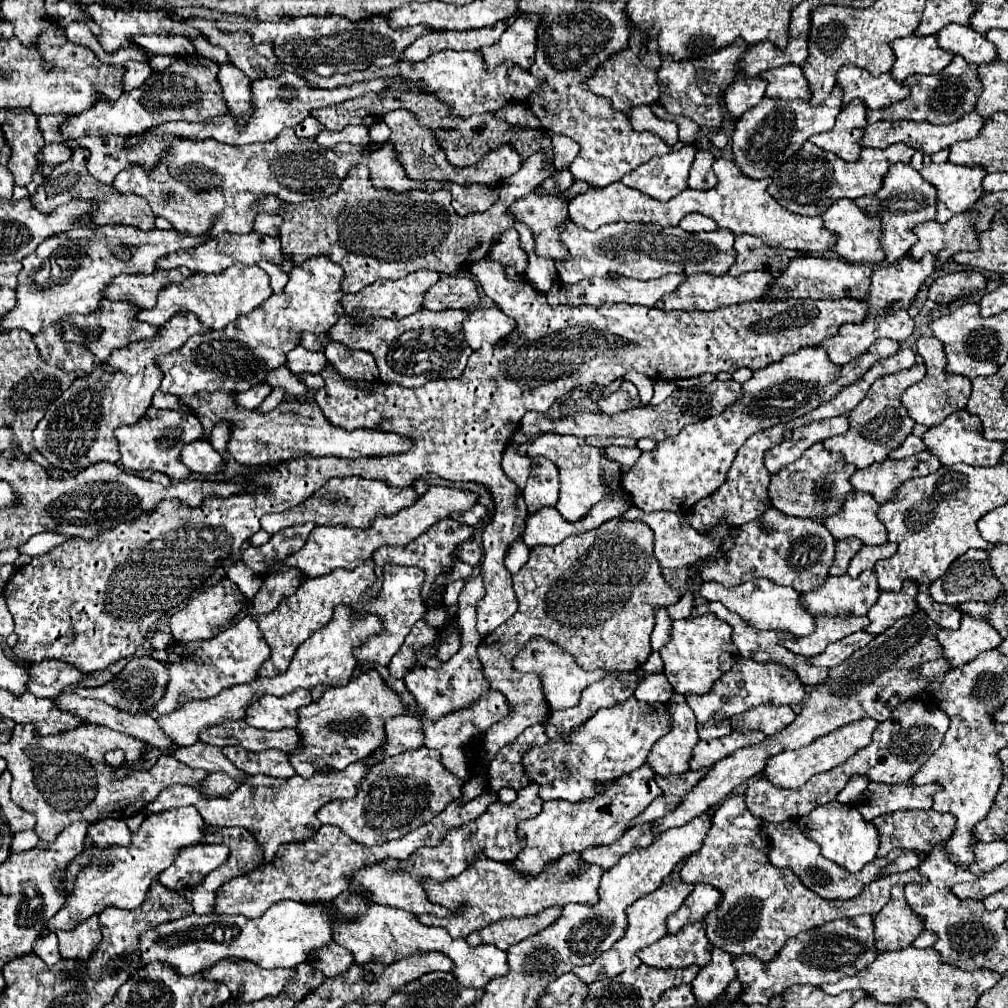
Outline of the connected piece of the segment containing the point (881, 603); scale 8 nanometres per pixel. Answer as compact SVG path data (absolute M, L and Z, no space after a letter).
M910 579L904 581L898 593L882 591L878 601L868 611L868 619L872 623L866 627L866 631L872 635L880 635L888 627L892 627L896 619L912 615L916 611L916 595L918 595L918 585L912 583Z

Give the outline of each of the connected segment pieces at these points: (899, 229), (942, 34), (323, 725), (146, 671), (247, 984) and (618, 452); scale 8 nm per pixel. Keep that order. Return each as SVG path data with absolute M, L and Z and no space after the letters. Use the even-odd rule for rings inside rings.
M896 163L884 177L882 189L874 195L856 199L856 203L868 211L880 211L884 229L882 247L886 253L886 263L894 263L908 253L908 249L916 243L916 235L912 229L918 223L936 217L936 189L932 189L930 183L920 175L920 171L916 171L910 163Z
M948 25L938 31L938 45L954 55L962 55L968 63L982 65L996 61L996 49L984 35L974 31L970 25Z
M370 669L344 687L330 687L324 695L298 711L296 731L302 737L302 749L290 755L290 763L298 775L310 777L324 767L344 769L354 761L368 757L386 741L384 723L396 715L404 715L402 699L388 687L378 671Z
M132 657L126 667L112 679L108 681L106 685L102 687L76 687L74 691L80 695L80 697L92 697L92 699L102 699L106 701L108 705L116 707L116 709L122 709L122 711L128 711L128 713L146 713L146 707L154 707L154 703L164 695L164 687L168 683L168 671L166 667L152 659L152 657Z
M224 959L206 971L208 979L222 981L230 987L232 995L238 1003L252 1003L264 999L268 995L278 995L286 983L296 975L296 969L262 969L256 963L232 963L232 959ZM238 985L244 985L244 993L238 995Z
M608 447L606 449L606 455L614 461L618 461L624 469L630 469L638 461L640 453L642 451L638 447Z

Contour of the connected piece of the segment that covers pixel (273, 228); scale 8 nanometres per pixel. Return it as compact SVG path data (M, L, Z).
M266 213L256 215L252 231L260 231L260 235L278 235L278 229L280 229L280 219L276 215L266 215Z

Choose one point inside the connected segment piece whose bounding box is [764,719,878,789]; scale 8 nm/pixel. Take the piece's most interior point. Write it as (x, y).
(791, 769)

